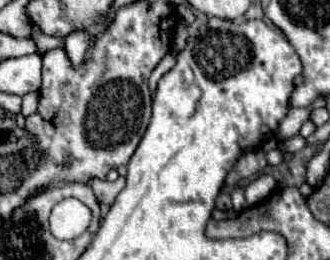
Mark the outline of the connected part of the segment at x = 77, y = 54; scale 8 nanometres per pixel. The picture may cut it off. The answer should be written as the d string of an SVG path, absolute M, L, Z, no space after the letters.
M72 33L66 37L66 55L72 67L80 67L84 63L90 49L88 43L90 43L90 37L86 33Z

